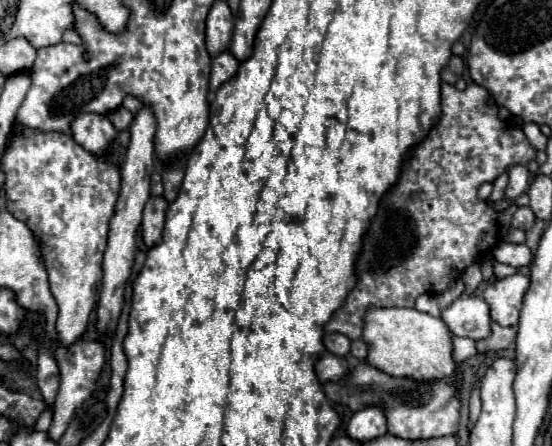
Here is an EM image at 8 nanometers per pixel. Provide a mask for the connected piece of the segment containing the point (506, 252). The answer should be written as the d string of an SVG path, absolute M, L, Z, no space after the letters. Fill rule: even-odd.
M501 243L495 251L493 251L495 259L499 263L505 263L505 265L511 265L511 267L525 267L531 263L533 255L529 251L529 247L525 243L521 245L511 245L511 243Z

